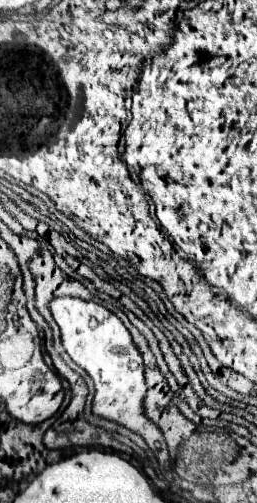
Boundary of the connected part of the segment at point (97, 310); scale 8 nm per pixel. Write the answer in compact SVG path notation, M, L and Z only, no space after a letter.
M55 297L49 311L61 329L61 345L95 383L95 391L147 391L143 359L121 319L95 301L79 297Z

